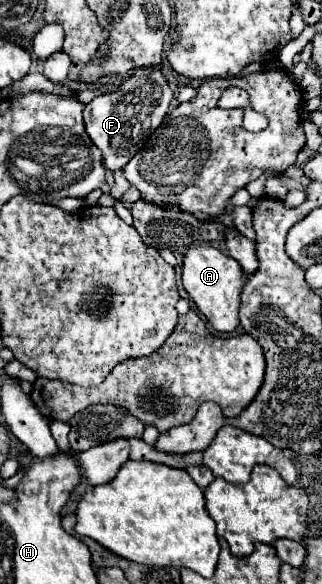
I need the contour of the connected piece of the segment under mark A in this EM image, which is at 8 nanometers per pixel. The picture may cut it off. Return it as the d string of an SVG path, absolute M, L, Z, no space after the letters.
M207 243L189 247L185 257L183 257L181 279L183 279L185 291L189 293L189 297L197 305L197 309L213 325L215 331L231 333L237 329L237 325L239 325L237 313L239 313L239 303L241 303L241 291L243 291L243 283L247 277L245 277L243 269L239 267L239 263L231 255L211 247Z

